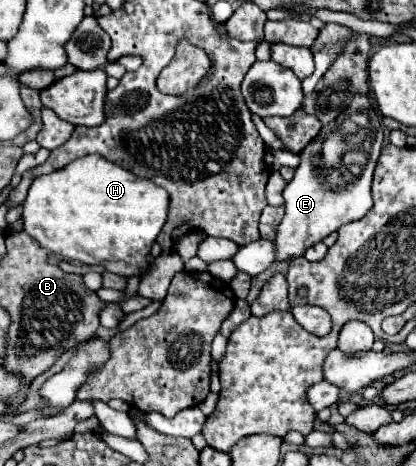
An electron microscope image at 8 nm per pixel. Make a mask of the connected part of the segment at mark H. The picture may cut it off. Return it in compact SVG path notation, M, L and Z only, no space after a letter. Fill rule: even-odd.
M95 154L79 158L53 174L37 176L27 192L21 220L23 230L45 250L65 258L77 258L85 264L101 264L107 271L121 276L133 276L149 266L145 256L165 224L167 204L169 196L163 188Z

